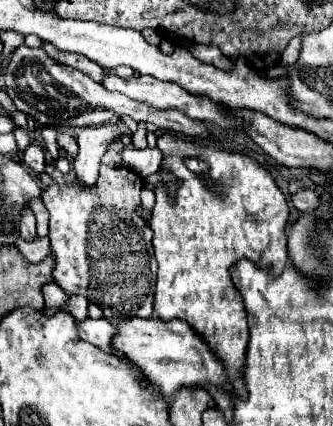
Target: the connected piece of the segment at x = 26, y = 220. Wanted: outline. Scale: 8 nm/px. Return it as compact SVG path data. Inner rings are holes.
M23 206L21 208L21 220L19 220L19 234L25 238L25 240L33 240L37 236L35 232L35 214L29 206Z

